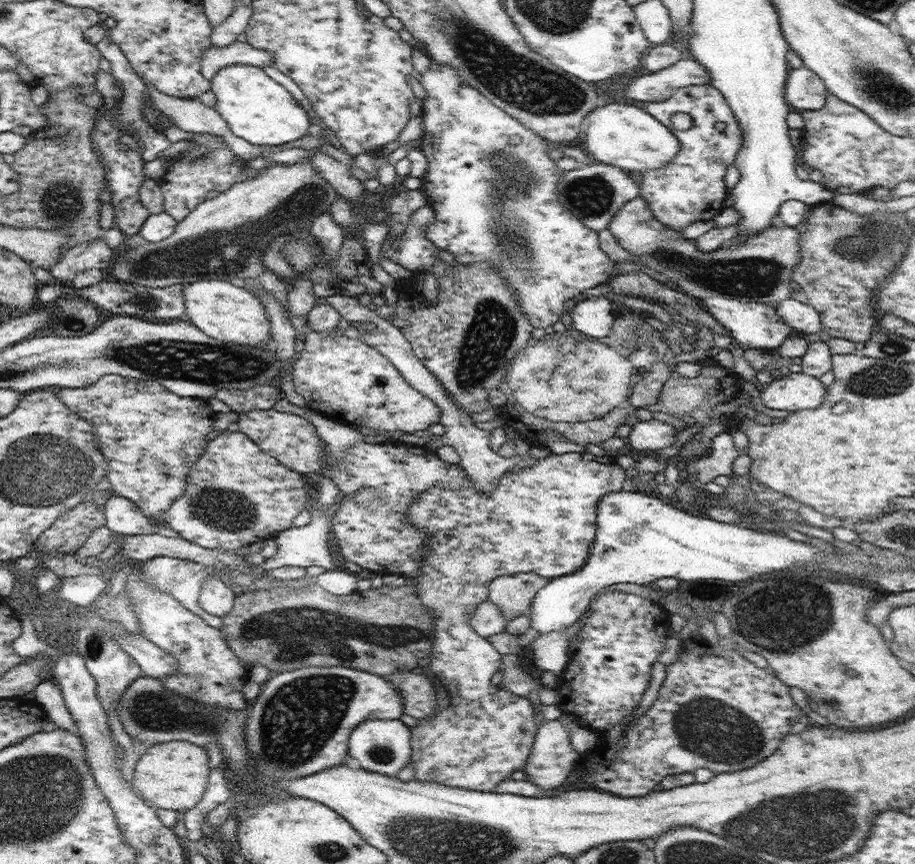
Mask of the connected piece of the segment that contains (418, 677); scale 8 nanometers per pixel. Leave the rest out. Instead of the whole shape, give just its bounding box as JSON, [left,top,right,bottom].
[385,671,438,720]

